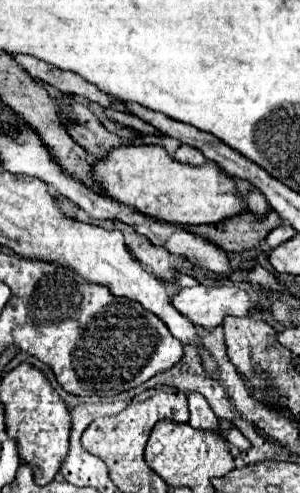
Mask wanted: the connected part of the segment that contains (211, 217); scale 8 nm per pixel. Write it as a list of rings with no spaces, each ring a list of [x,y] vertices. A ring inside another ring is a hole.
[[[161,146],[113,148],[105,158],[95,162],[91,174],[107,196],[169,224],[215,224],[247,208],[245,200],[235,190],[235,182],[221,172],[217,164],[207,162],[199,168],[179,164]]]

